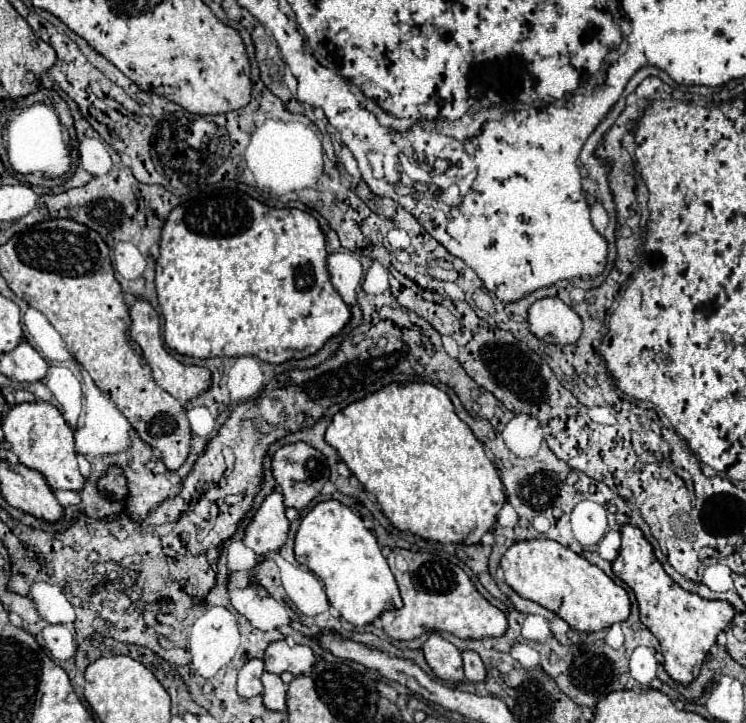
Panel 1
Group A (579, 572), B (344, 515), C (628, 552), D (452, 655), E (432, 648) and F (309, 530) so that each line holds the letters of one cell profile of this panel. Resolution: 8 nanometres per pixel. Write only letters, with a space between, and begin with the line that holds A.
A
B F
C
D E

